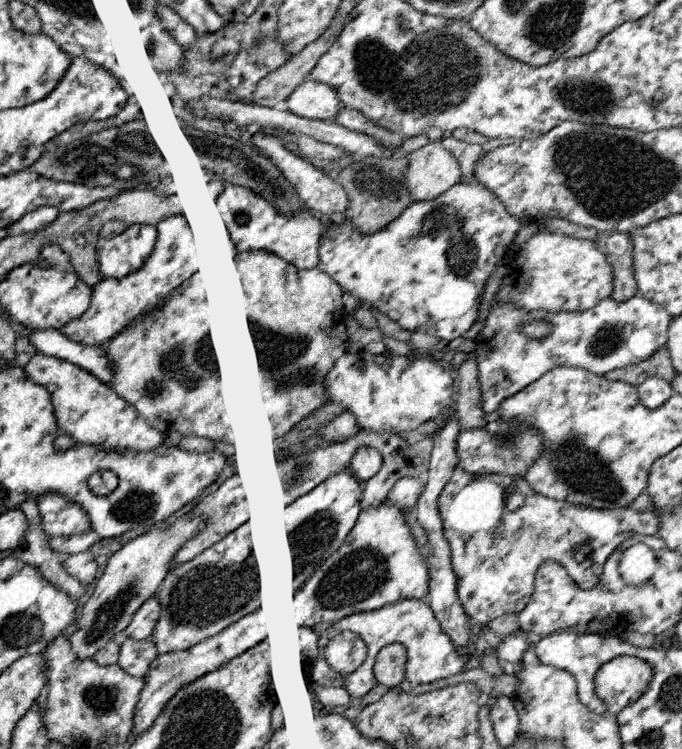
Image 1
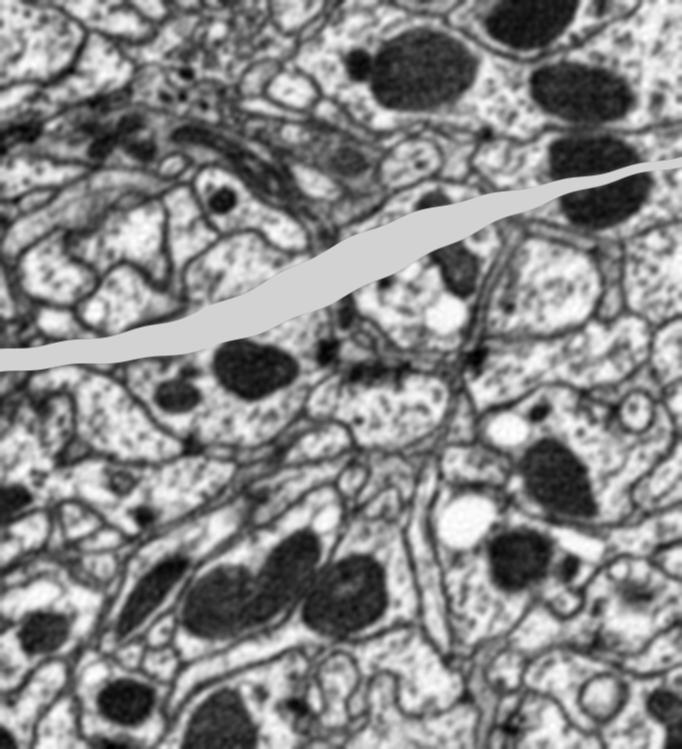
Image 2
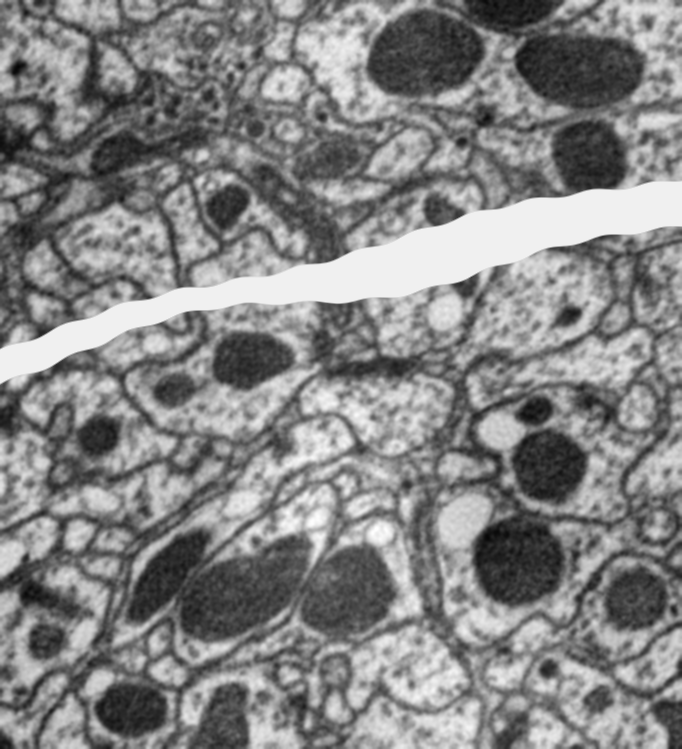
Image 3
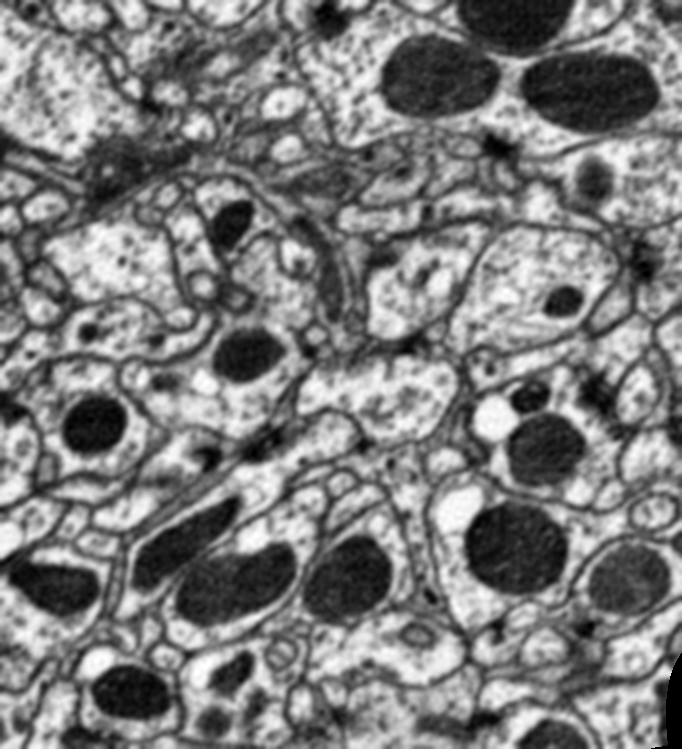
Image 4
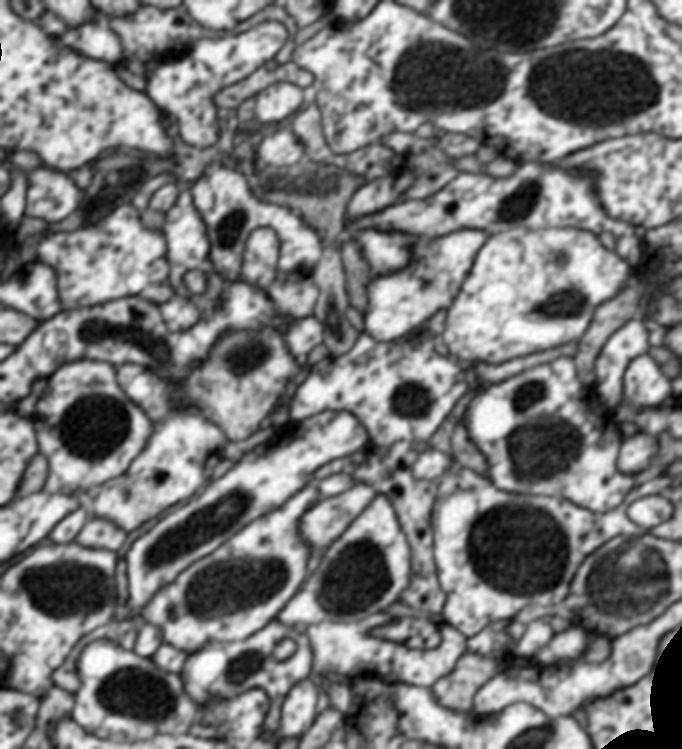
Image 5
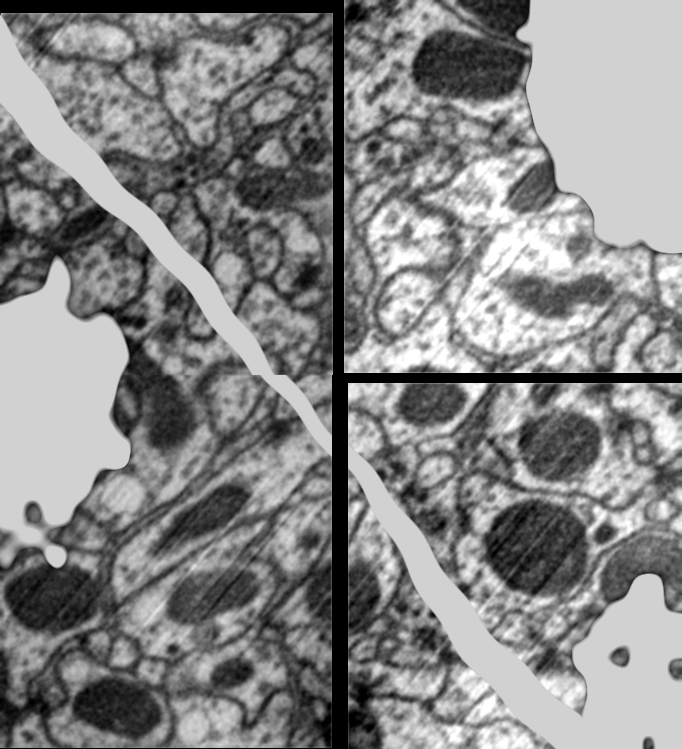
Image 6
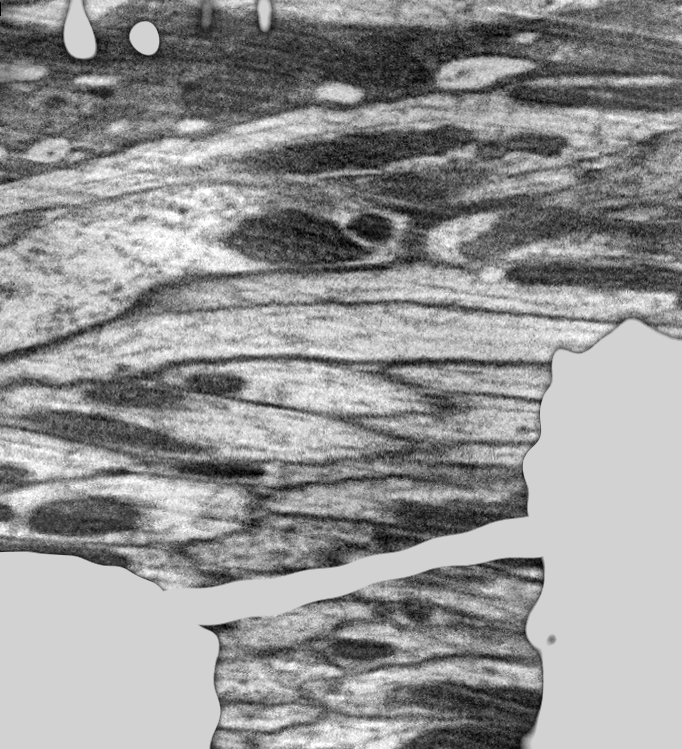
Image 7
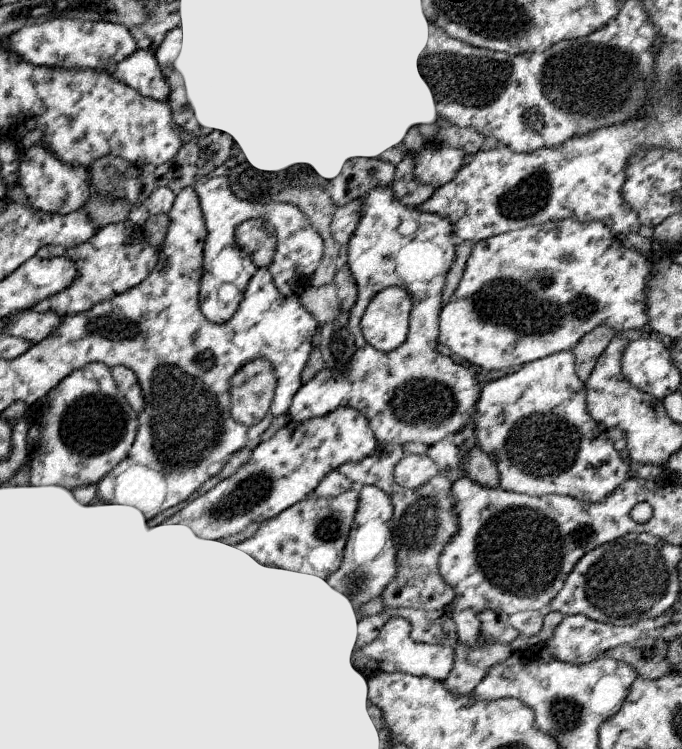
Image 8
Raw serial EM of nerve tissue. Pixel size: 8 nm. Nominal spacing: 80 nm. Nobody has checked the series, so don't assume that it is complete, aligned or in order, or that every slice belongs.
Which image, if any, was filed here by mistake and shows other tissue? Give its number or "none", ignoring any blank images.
7

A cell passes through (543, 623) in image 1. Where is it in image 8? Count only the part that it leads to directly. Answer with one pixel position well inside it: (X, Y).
(634, 579)

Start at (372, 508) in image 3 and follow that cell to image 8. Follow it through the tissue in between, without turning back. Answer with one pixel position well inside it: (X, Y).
(307, 543)

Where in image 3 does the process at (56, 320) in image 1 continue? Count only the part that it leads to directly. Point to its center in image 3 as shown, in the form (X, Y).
(42, 268)

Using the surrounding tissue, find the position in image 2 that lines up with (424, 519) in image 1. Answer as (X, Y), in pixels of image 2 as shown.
(413, 534)

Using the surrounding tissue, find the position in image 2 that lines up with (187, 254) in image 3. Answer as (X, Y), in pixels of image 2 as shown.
(185, 247)

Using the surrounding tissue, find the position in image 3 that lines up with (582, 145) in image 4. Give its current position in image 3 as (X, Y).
(575, 121)

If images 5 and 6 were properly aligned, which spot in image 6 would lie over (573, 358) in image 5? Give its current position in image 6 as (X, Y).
(590, 343)

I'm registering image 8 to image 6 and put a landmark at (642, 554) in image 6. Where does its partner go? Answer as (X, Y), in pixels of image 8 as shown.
(623, 556)

